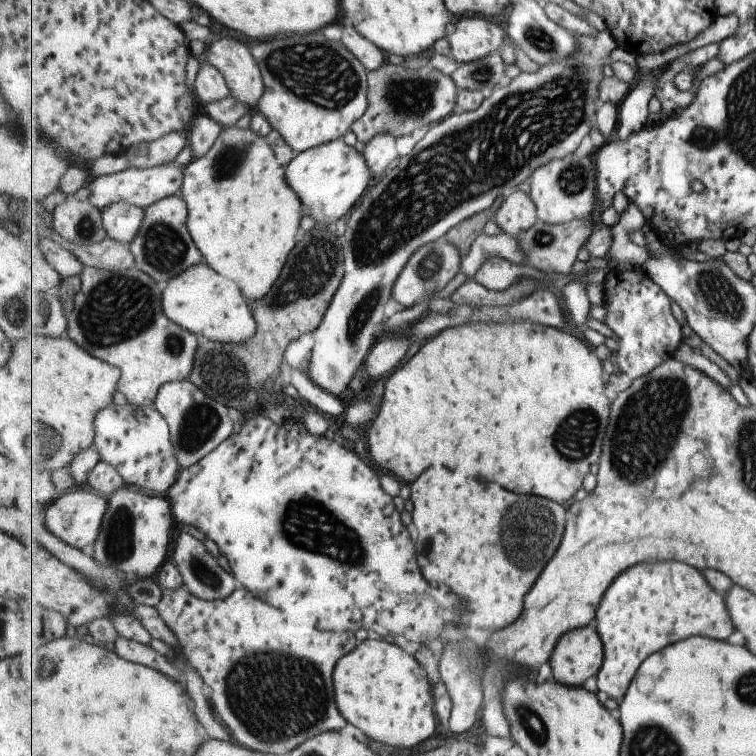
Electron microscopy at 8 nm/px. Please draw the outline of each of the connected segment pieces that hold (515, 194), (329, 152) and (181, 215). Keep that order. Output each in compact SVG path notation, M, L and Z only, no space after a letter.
M512 190L496 212L495 221L503 232L518 237L538 221L536 203L529 193Z
M342 138L298 154L286 167L286 174L288 183L304 202L304 214L313 217L315 222L323 220L325 224L334 224L335 220L356 208L375 182L363 152L355 150Z
M183 195L170 196L145 208L145 218L139 234L130 244L138 269L167 285L173 278L203 263L203 253L196 245L188 227L189 209Z

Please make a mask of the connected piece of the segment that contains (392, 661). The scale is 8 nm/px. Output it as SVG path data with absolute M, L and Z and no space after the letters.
M366 638L357 650L341 658L334 670L334 689L341 714L369 740L394 748L415 748L437 730L436 703L427 670L391 641Z

